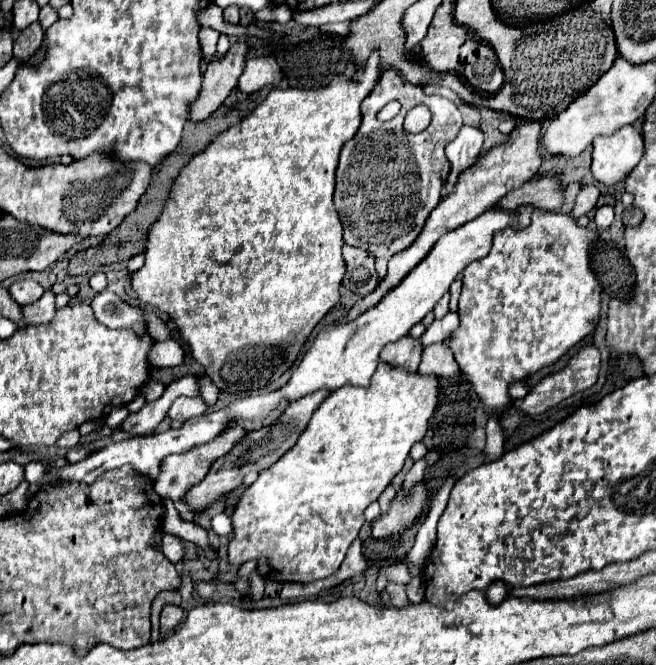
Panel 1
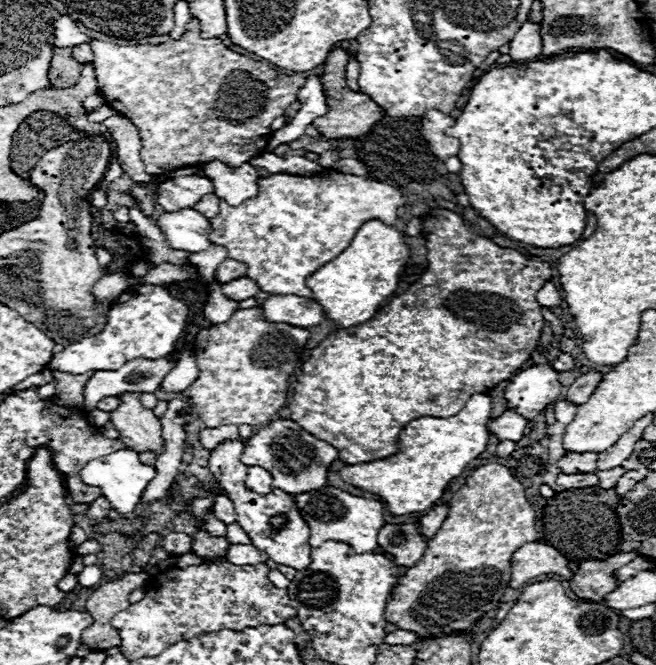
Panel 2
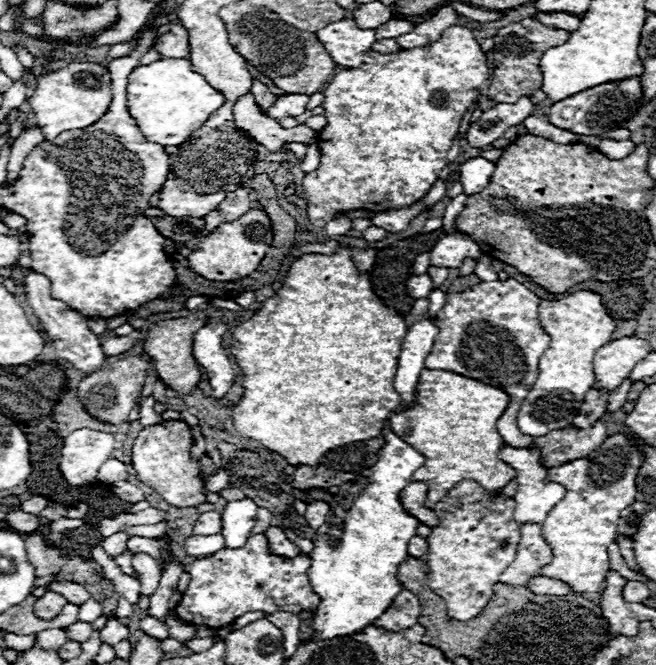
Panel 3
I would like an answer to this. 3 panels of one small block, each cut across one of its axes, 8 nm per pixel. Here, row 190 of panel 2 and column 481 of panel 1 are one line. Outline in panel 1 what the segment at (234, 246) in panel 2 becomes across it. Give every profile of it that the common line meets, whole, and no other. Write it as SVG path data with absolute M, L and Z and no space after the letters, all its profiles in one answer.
M536 210L536 216L532 216L532 224L528 224L528 228L508 226L504 232L496 232L488 256L468 264L464 270L464 286L458 308L460 326L452 332L448 346L490 418L500 416L512 406L508 394L508 386L512 382L526 380L540 368L556 364L572 346L596 330L600 322L602 284L590 268L590 246L598 238L600 232L580 228L568 214Z

